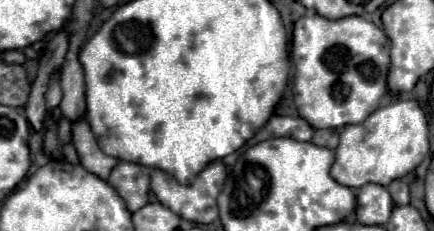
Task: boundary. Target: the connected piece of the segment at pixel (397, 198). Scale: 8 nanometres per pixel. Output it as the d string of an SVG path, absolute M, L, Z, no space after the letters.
M394 180L390 186L388 186L388 192L392 194L392 200L396 206L400 204L408 204L410 202L410 194L408 194L408 186L404 180Z

